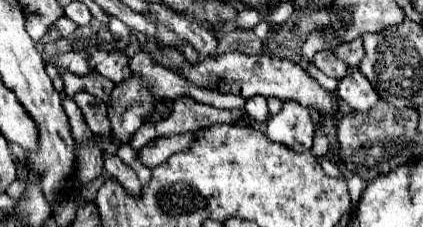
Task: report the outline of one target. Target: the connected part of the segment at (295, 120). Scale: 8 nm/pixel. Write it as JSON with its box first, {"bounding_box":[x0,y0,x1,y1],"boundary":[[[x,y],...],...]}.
{"bounding_box":[266,101,314,153],"boundary":[[[286,101],[282,111],[270,117],[266,125],[268,139],[282,143],[296,153],[304,153],[312,149],[312,137],[314,137],[314,125],[310,121],[308,109],[302,105],[296,105],[294,101]]]}

